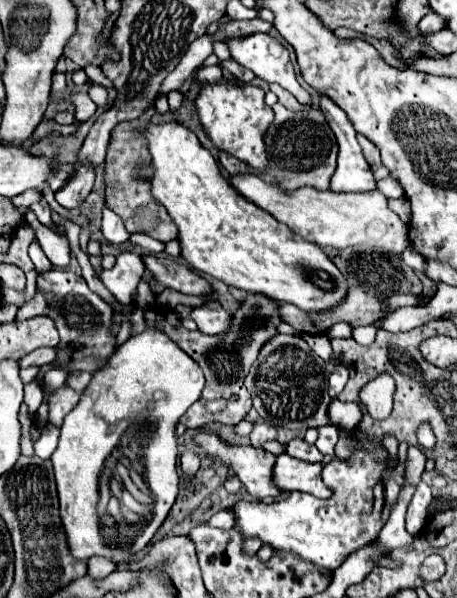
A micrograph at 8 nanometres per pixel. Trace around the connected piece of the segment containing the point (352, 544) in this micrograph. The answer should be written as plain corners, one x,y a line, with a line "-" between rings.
353,431
351,439
355,443
353,455
347,461
333,459
323,469
323,481
333,489
329,499
317,499
313,495
293,491
285,499
271,505
261,501
239,501
231,507
231,513
237,517
241,535
245,539
259,537
277,551
297,553
303,559
309,559
313,565
329,571
335,571
353,551
375,543
383,527
381,473
383,465
387,463
387,451
381,443
369,441
363,431

